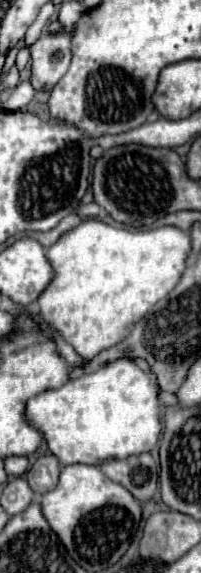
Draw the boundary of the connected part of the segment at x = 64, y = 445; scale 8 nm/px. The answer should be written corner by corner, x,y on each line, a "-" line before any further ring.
119,358
115,362
105,364
101,370
83,374
75,380
69,380
61,388
45,390
27,402
25,414
27,420
39,428
49,444
49,450
59,458
61,466
69,464
89,464
99,466
105,460
129,458
133,454
151,452
161,434
161,400
159,400
159,384
151,372
143,372
131,358

